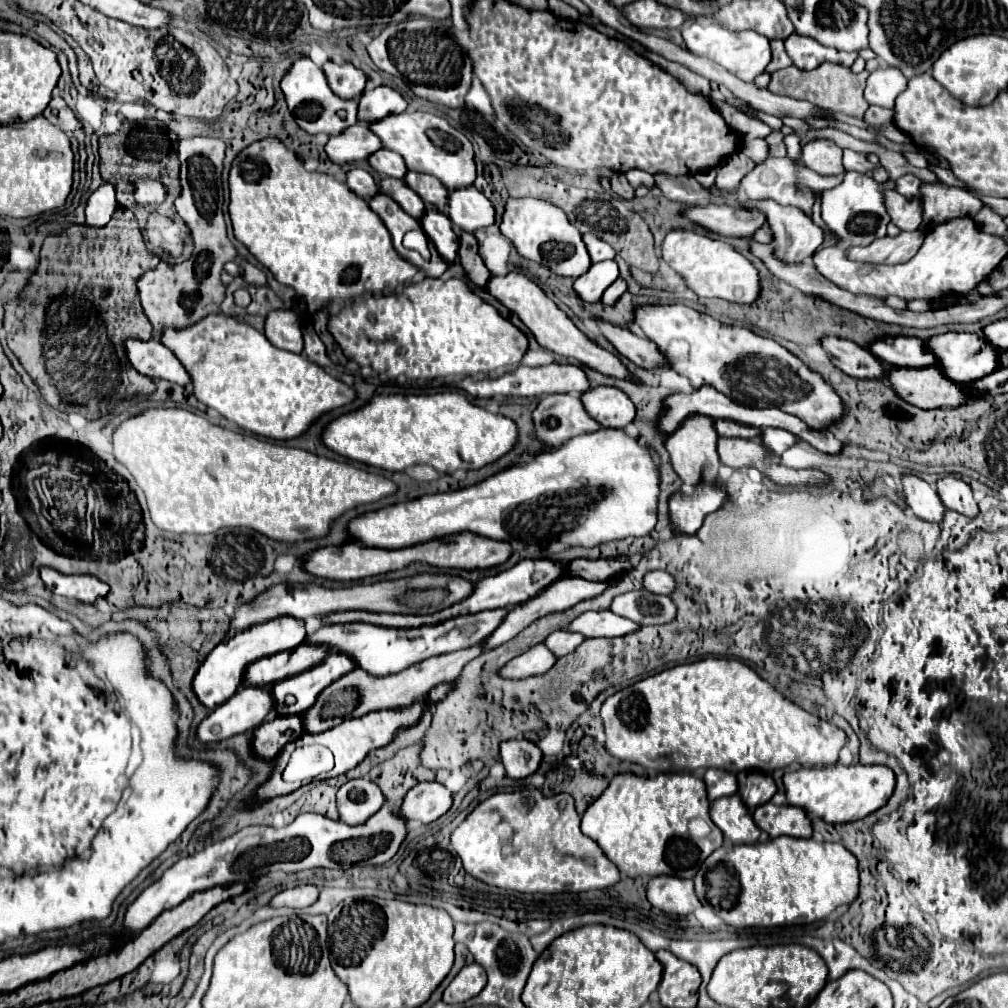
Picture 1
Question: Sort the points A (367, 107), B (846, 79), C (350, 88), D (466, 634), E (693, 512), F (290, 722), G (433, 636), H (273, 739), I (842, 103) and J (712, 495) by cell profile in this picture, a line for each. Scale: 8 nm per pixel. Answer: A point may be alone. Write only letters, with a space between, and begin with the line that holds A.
A
B I
C
D G
E J
F H

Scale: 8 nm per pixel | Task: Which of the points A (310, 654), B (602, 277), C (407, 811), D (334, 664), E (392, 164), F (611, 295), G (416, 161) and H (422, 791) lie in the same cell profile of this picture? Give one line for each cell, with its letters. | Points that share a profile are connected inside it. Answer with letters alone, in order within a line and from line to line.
A
B
C H
D
E
F
G

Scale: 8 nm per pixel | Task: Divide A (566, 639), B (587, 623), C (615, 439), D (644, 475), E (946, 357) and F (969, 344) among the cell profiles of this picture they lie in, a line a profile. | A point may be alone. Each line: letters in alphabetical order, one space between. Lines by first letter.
A
B
C D
E F

